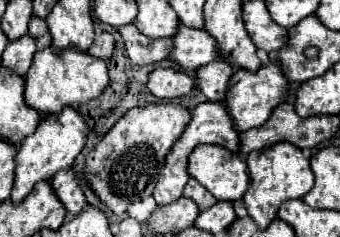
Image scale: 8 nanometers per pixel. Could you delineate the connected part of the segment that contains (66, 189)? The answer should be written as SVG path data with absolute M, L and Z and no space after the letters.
M74 168L56 172L56 176L52 178L52 188L54 188L56 196L60 198L60 202L66 206L68 216L74 216L86 208L86 198L84 198L80 178L74 172Z

